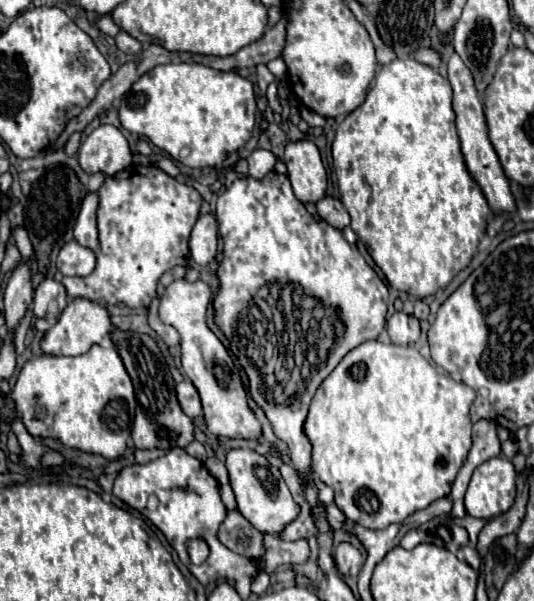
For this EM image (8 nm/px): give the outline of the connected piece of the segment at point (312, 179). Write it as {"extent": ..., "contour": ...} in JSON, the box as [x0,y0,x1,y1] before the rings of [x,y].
{"extent":[285,142,327,204],"contour":[[[291,142],[285,148],[285,164],[293,192],[301,204],[317,204],[327,196],[327,172],[313,142]]]}

